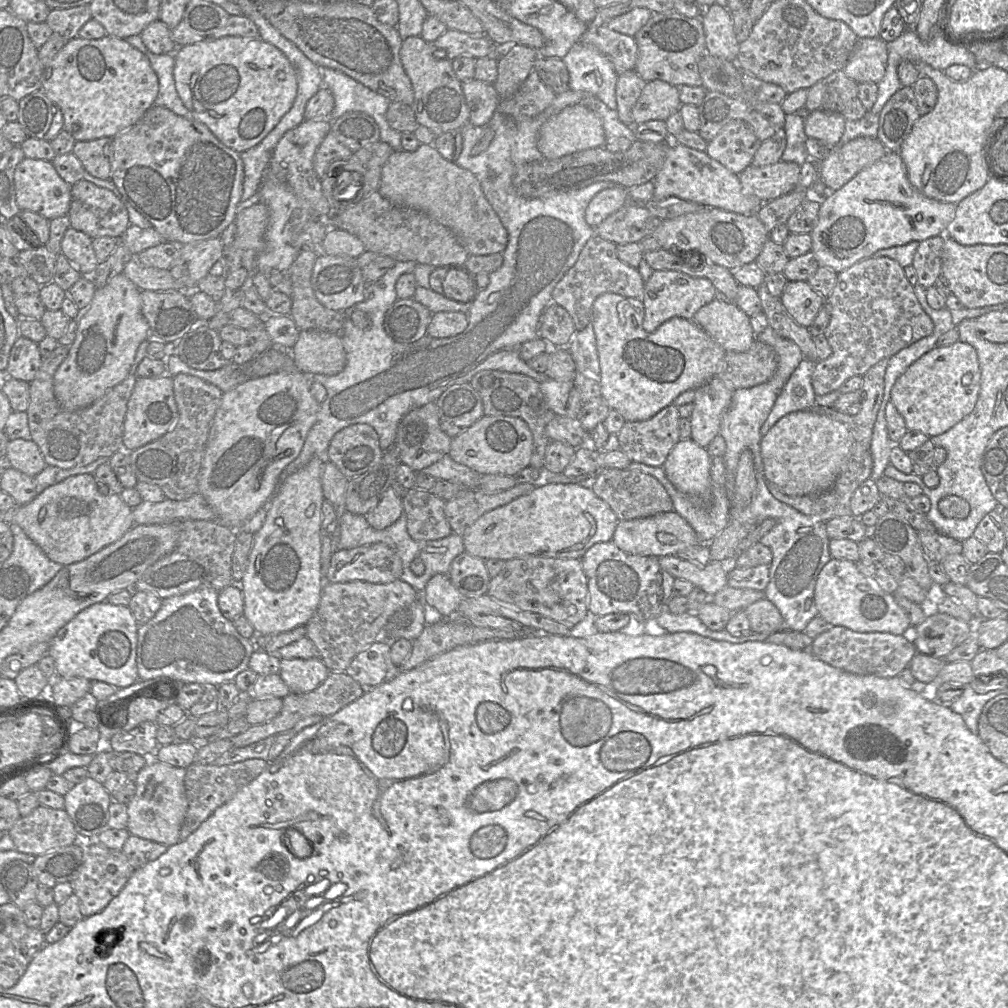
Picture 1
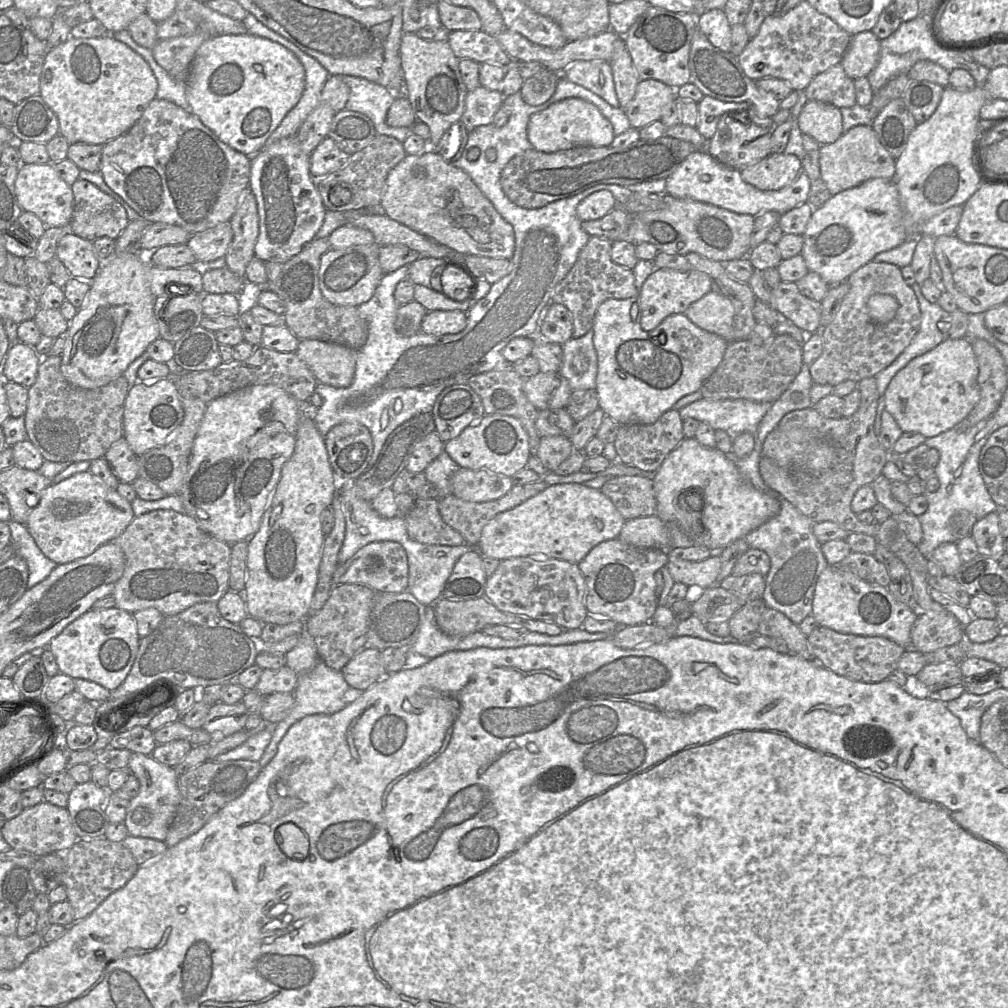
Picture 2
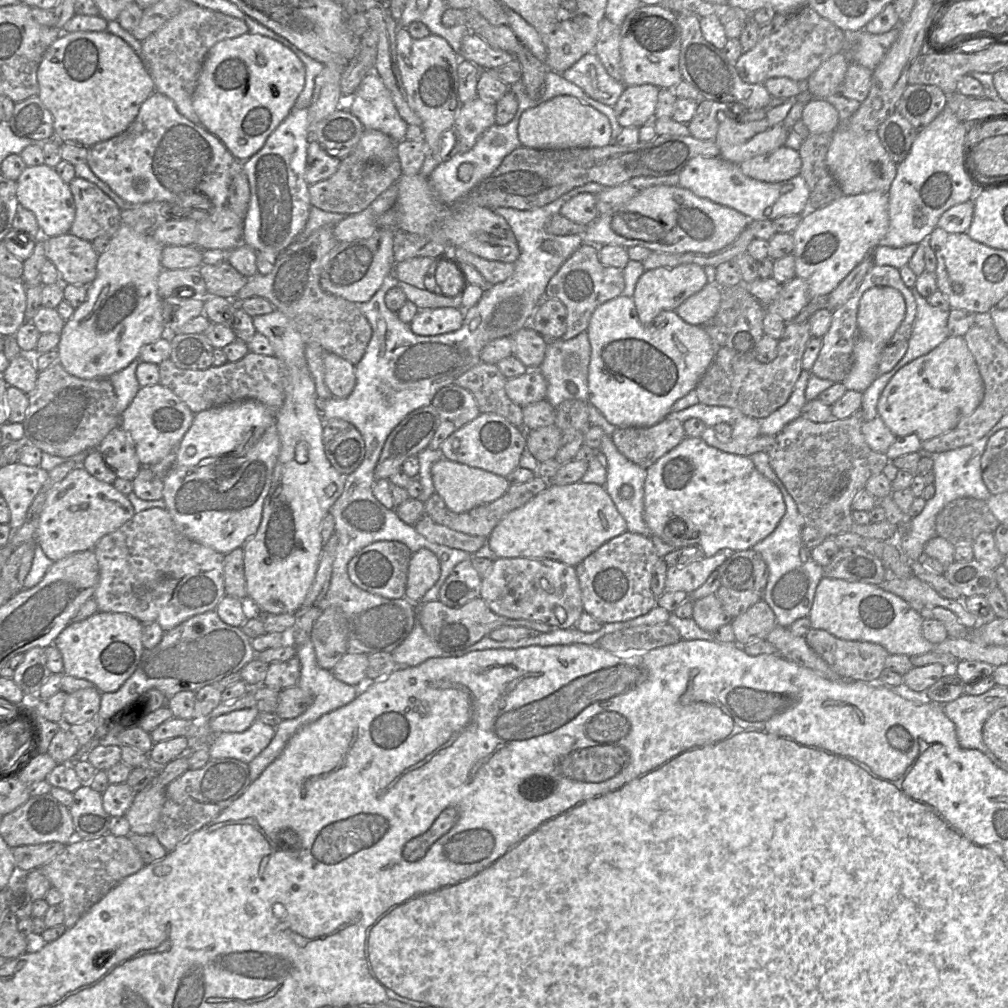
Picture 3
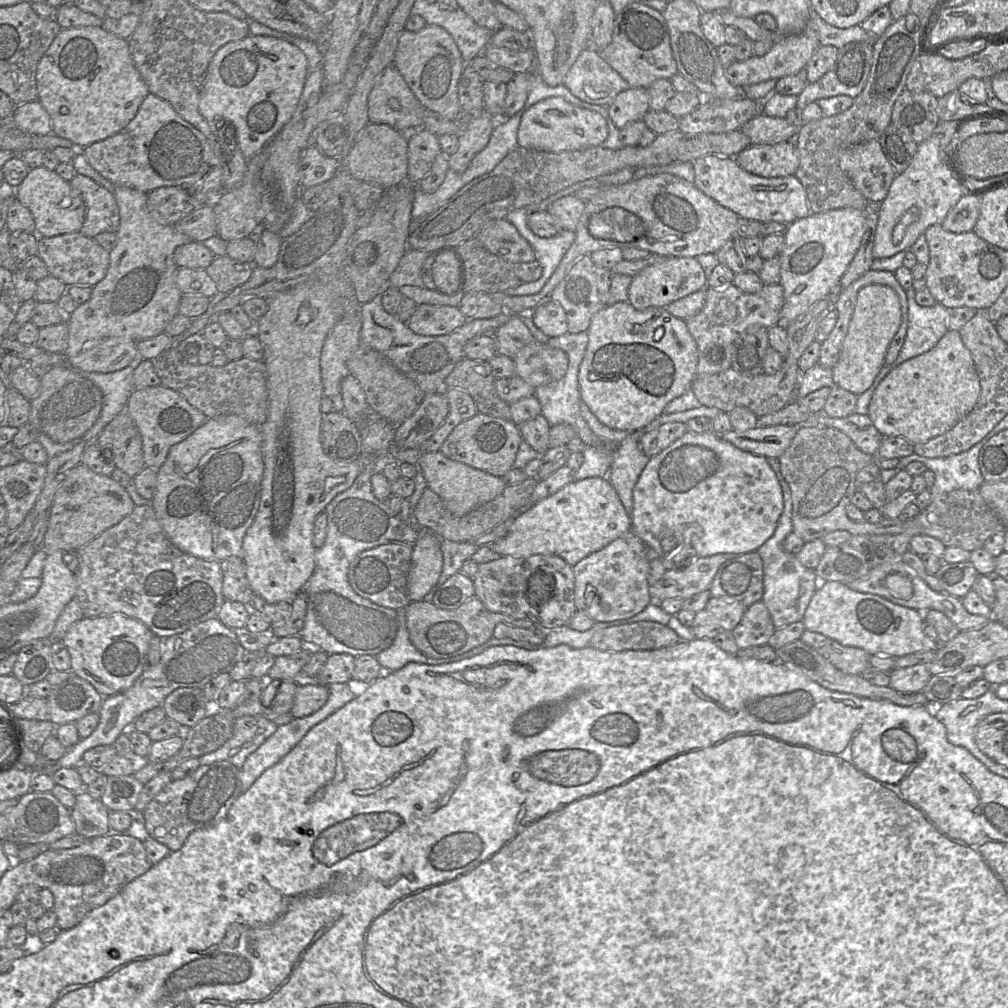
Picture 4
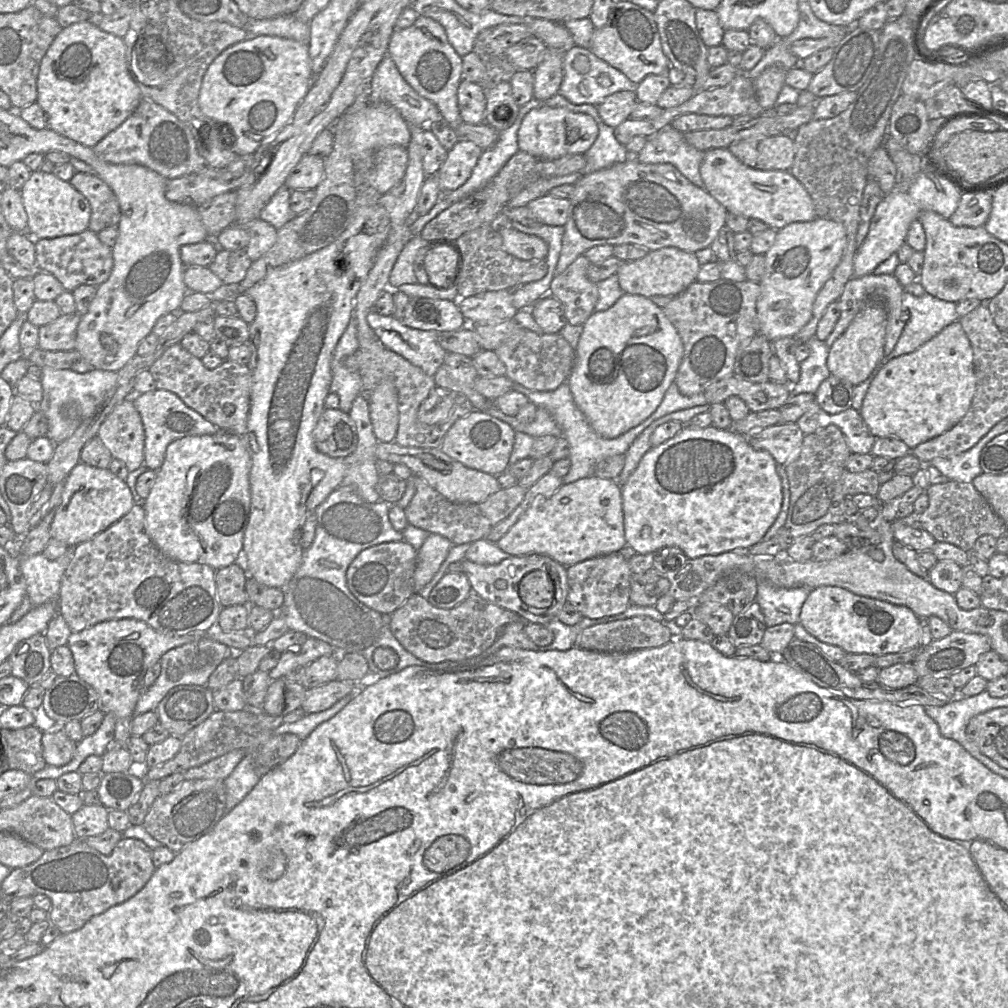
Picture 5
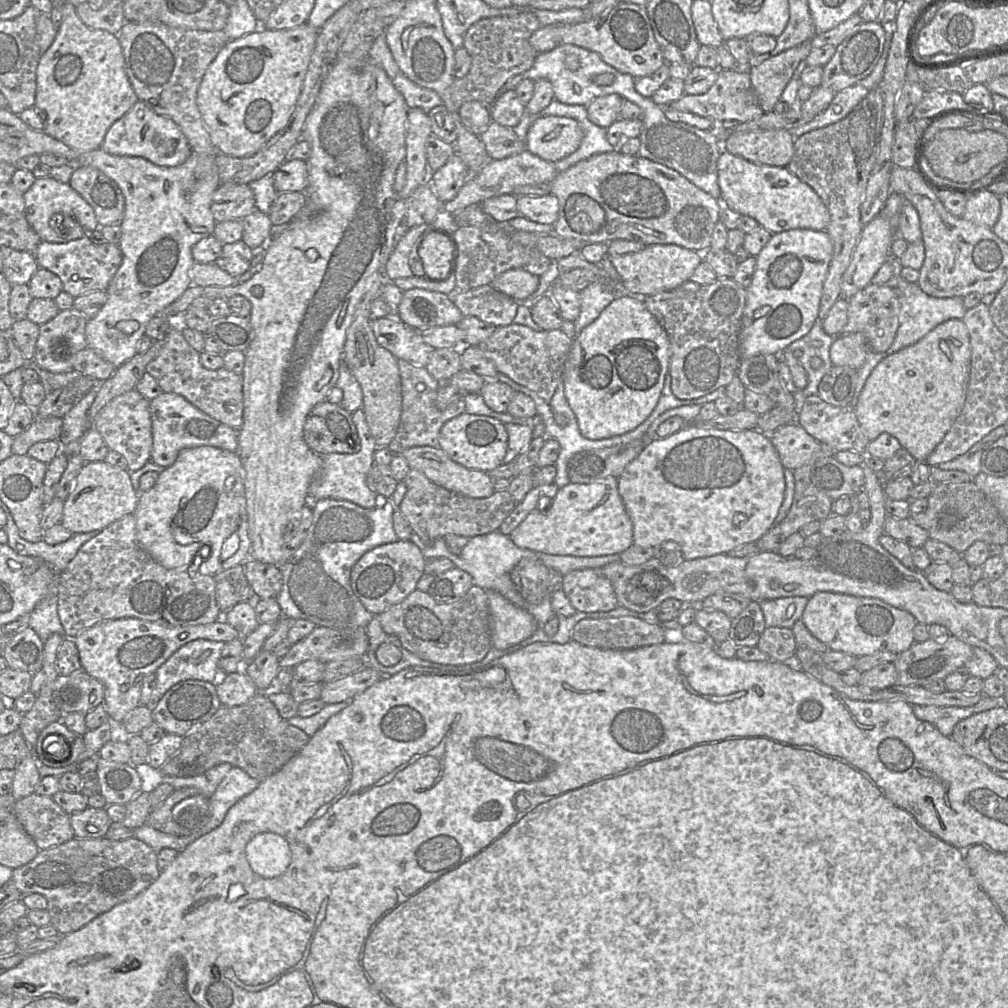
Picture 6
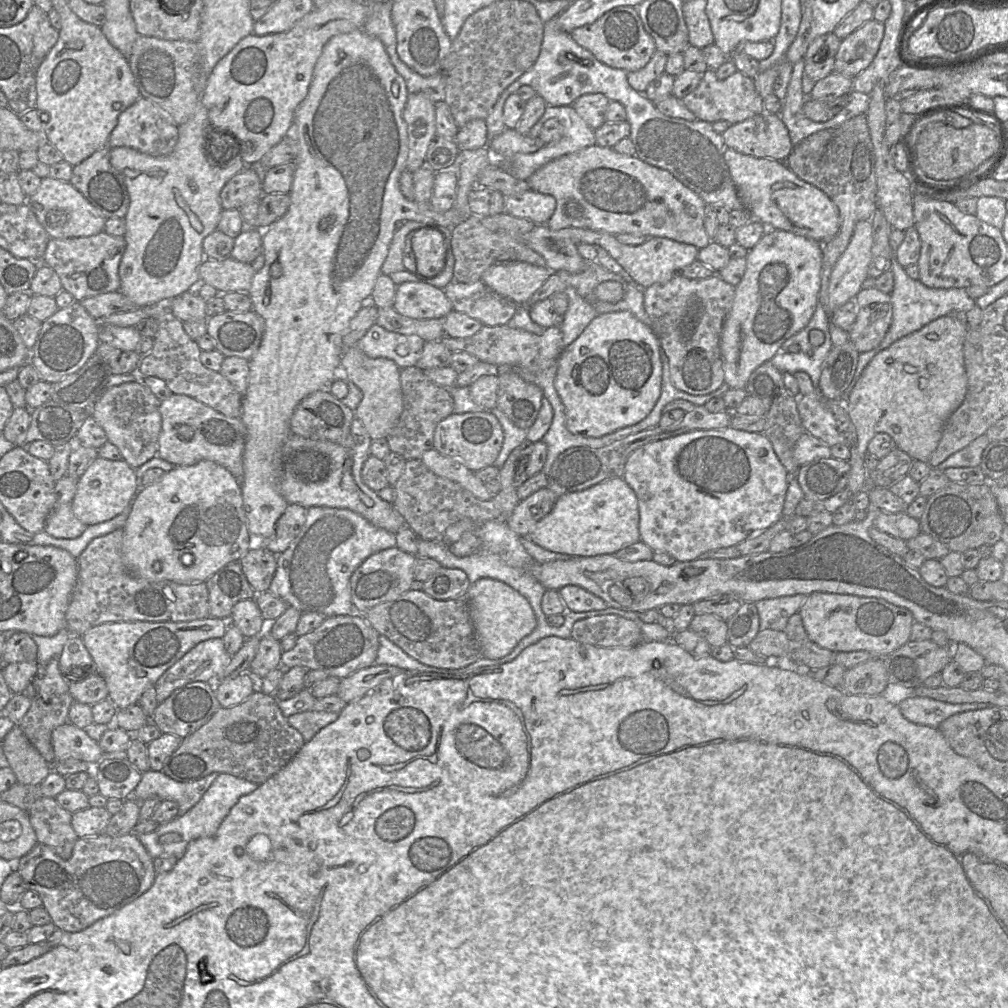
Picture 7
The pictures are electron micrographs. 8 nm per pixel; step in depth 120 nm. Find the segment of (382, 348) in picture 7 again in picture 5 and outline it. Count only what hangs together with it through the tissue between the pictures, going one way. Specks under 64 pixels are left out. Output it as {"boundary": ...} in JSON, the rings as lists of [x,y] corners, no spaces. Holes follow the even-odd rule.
{"boundary":[[[373,310],[367,322],[382,344],[433,377],[447,352],[440,346],[437,333],[406,326],[393,315],[381,315]]]}

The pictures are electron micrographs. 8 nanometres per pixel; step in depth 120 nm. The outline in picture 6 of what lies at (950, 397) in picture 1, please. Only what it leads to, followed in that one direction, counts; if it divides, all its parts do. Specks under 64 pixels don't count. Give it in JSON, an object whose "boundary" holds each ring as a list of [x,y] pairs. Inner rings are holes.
{"boundary":[[[961,319],[939,324],[915,344],[884,358],[867,378],[854,408],[862,432],[869,441],[888,433],[919,462],[925,462],[964,406],[970,363],[969,332]]]}

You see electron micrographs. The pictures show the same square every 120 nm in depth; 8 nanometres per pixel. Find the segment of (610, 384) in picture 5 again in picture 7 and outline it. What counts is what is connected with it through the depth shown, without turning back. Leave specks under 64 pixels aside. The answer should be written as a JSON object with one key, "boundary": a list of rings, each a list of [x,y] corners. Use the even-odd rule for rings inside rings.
{"boundary":[[[629,311],[599,314],[562,352],[555,378],[556,391],[565,407],[566,427],[574,435],[599,438],[644,420],[662,392],[662,347],[652,328]]]}

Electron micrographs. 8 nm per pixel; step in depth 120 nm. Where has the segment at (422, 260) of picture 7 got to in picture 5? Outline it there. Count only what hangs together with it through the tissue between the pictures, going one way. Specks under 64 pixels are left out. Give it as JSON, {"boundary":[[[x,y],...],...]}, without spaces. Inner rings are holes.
{"boundary":[[[441,240],[432,243],[424,259],[429,283],[438,288],[447,288],[455,284],[456,259],[456,252],[448,243]]]}

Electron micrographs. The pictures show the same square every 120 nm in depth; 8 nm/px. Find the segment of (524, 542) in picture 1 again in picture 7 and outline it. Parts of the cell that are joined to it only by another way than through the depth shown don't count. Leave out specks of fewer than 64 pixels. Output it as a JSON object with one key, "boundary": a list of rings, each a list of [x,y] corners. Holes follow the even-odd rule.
{"boundary":[[[623,478],[608,479],[588,489],[564,494],[527,537],[555,553],[580,557],[614,555],[640,541],[636,494]]]}

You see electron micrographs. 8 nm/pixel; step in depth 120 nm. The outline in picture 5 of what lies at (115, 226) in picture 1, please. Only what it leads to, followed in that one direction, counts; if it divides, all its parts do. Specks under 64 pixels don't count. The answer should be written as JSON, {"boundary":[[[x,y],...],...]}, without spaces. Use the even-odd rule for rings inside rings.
{"boundary":[[[75,172],[70,184],[90,203],[88,230],[95,233],[118,226],[121,218],[119,201],[113,190],[97,175]]]}

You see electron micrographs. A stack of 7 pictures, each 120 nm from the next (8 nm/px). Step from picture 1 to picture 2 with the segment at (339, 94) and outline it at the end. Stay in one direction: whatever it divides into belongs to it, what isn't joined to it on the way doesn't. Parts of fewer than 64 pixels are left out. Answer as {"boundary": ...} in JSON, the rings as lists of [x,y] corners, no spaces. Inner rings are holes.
{"boundary":[[[349,75],[340,76],[342,76],[343,81],[350,89],[350,95],[345,109],[365,114],[373,122],[377,135],[393,137],[403,143],[409,134],[411,134],[411,129],[408,127],[391,127],[386,123],[387,112],[394,102],[396,94],[388,88],[364,78]]]}

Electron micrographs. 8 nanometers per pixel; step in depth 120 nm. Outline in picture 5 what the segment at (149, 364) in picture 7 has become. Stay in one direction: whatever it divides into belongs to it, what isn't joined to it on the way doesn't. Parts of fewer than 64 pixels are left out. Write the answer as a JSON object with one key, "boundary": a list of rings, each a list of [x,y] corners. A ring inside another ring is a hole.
{"boundary":[[[180,343],[169,347],[149,368],[157,389],[175,393],[188,407],[216,425],[219,431],[243,436],[247,431],[252,372],[249,366],[234,361],[208,369],[202,360],[190,354]]]}

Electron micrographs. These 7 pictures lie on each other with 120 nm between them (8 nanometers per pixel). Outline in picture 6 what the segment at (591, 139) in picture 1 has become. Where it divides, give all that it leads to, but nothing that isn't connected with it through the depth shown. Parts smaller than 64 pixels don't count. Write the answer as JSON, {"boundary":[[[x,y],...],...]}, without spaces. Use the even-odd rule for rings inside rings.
{"boundary":[[[547,116],[530,126],[525,146],[530,153],[554,163],[576,151],[582,139],[583,131],[576,120]]]}

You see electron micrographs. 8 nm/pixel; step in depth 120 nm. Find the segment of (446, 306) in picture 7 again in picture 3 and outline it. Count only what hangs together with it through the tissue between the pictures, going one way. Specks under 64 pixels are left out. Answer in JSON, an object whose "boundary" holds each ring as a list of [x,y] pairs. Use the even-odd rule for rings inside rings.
{"boundary":[[[443,307],[420,310],[410,323],[420,336],[435,336],[459,330],[464,322],[464,309]]]}

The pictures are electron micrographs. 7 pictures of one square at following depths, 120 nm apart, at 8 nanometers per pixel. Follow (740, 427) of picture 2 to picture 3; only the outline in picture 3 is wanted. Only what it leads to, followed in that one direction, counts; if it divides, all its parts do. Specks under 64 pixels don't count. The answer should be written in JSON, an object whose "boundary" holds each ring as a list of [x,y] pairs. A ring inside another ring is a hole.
{"boundary":[[[702,403],[690,406],[686,409],[673,412],[671,411],[665,418],[673,418],[684,423],[690,418],[701,419],[707,427],[714,427],[716,424],[725,422],[733,426],[734,422],[744,416],[735,408],[725,406],[711,406]]]}

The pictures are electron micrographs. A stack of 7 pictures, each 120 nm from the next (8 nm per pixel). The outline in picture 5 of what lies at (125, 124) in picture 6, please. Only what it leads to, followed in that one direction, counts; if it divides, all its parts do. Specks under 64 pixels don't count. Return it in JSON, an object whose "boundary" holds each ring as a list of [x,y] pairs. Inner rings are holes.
{"boundary":[[[147,99],[141,101],[120,127],[93,147],[93,151],[104,162],[141,165],[167,180],[199,173],[209,167],[199,153],[195,138],[187,125],[161,105]]]}

